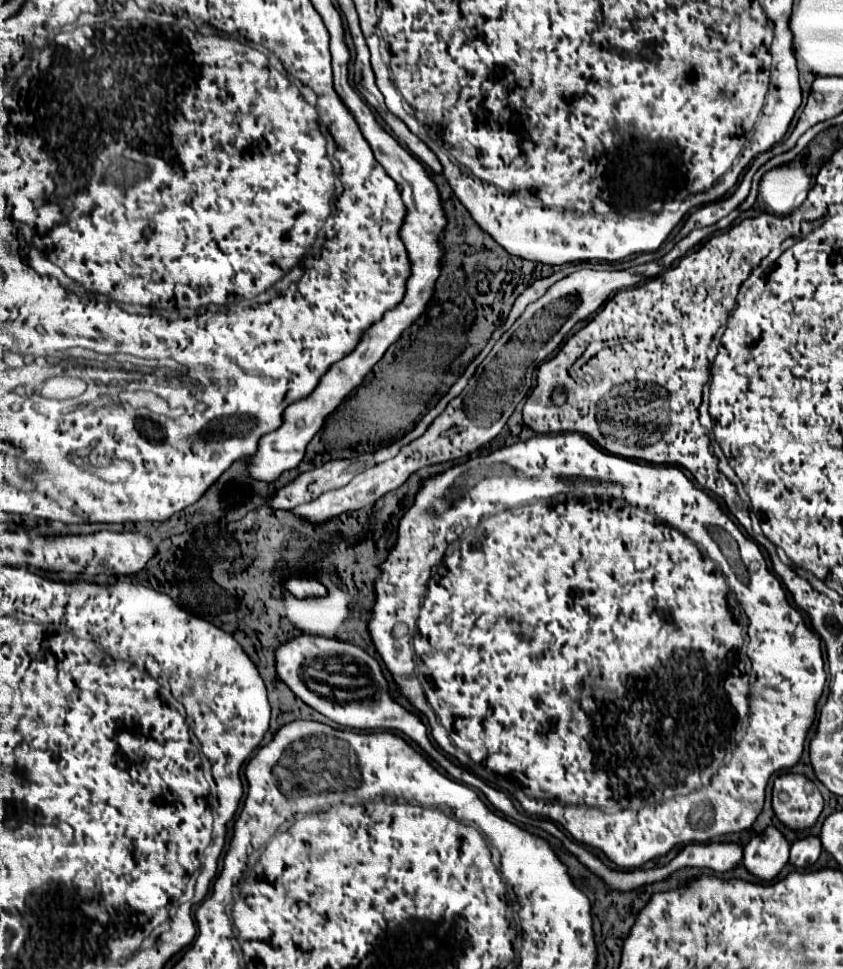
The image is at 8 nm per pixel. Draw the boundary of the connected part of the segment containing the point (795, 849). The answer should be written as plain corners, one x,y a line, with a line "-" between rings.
807,834
803,838
797,838
791,846
791,864
795,864
797,868
809,866
813,864
821,854
821,840
819,836

